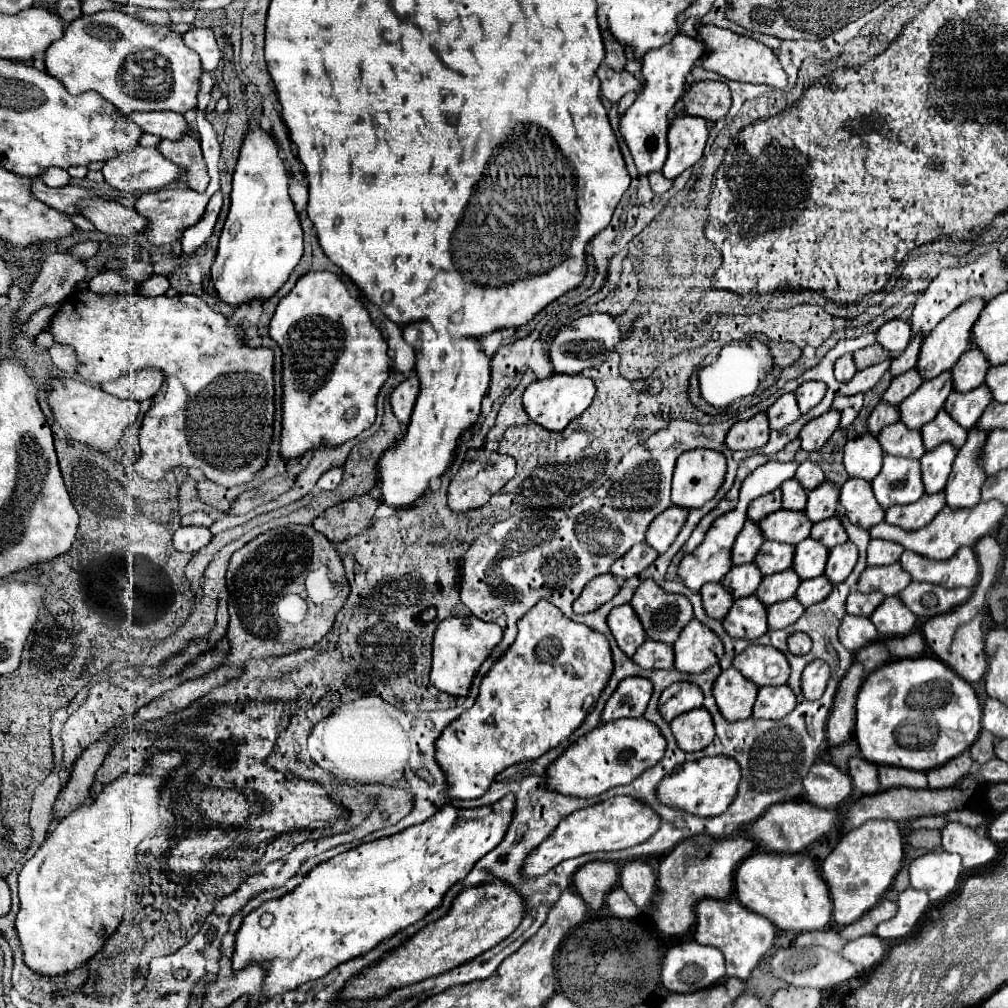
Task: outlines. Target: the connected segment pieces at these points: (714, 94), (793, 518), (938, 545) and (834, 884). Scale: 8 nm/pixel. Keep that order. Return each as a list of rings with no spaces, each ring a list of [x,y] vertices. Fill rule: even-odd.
[[[699,81],[689,85],[683,95],[683,103],[687,113],[715,123],[727,115],[731,93],[729,87],[721,81]]]
[[[779,509],[767,515],[765,519],[761,519],[759,529],[763,531],[763,537],[769,541],[797,545],[809,537],[811,521],[805,517],[803,511]]]
[[[981,501],[979,505],[971,507],[971,511],[951,511],[949,507],[945,507],[927,527],[919,529],[919,531],[903,531],[895,525],[889,525],[889,523],[879,523],[875,527],[869,529],[869,535],[871,539],[887,539],[887,541],[893,541],[893,543],[899,543],[903,545],[907,551],[915,551],[917,555],[923,555],[927,559],[935,559],[935,561],[947,561],[951,559],[957,549],[965,547],[965,545],[975,545],[983,535],[991,533],[993,527],[1001,521],[1005,513],[1005,507],[999,503],[999,501]]]
[[[867,821],[847,831],[837,847],[823,861],[821,875],[829,887],[833,901],[833,921],[845,927],[875,907],[889,889],[903,861],[903,837],[895,821]]]

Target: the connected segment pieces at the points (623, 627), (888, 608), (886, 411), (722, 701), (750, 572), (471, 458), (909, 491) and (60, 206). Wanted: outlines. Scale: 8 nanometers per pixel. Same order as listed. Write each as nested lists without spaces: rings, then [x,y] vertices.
[[[631,605],[615,607],[607,617],[607,625],[609,625],[619,649],[627,657],[633,657],[637,647],[645,641],[645,633],[643,633],[643,627],[641,627],[635,611],[631,609]]]
[[[887,597],[871,615],[873,625],[881,637],[903,637],[909,635],[915,625],[915,615],[903,607],[899,597]]]
[[[881,401],[881,403],[873,409],[873,413],[869,415],[869,419],[867,419],[867,429],[869,429],[869,433],[871,433],[873,437],[877,437],[883,427],[887,427],[887,425],[891,425],[891,423],[897,423],[897,421],[899,421],[899,409],[897,409],[897,407],[891,407],[891,405],[887,405],[887,403]]]
[[[735,667],[723,671],[713,683],[713,697],[729,723],[751,717],[757,691],[757,685],[747,681]]]
[[[747,563],[747,565],[733,567],[723,577],[721,583],[723,583],[723,587],[727,587],[727,591],[733,595],[733,599],[741,599],[741,597],[753,595],[757,591],[761,579],[763,579],[763,575],[755,567],[755,563]]]
[[[469,449],[465,461],[461,463],[457,475],[451,479],[447,501],[453,511],[469,511],[483,507],[493,493],[497,493],[515,475],[515,459],[487,449]]]
[[[885,455],[883,469],[873,479],[873,493],[883,509],[915,503],[925,493],[919,461]]]
[[[39,177],[31,179],[31,191],[39,201],[43,201],[45,205],[49,205],[61,213],[67,213],[67,215],[73,215],[77,211],[79,199],[93,195],[91,191],[85,191],[85,189],[73,187],[73,185],[53,189],[53,187],[47,187]]]

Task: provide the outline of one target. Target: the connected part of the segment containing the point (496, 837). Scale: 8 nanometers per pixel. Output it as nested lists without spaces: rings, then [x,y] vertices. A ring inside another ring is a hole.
[[[513,793],[489,807],[457,809],[453,805],[443,805],[431,819],[419,825],[413,825],[391,837],[363,843],[325,863],[319,863],[291,893],[263,903],[243,919],[239,931],[235,933],[233,973],[243,971],[249,963],[261,965],[265,969],[261,997],[271,999],[275,995],[289,993],[307,981],[319,979],[337,965],[371,951],[379,941],[393,937],[397,931],[413,925],[431,909],[441,905],[447,889],[465,879],[473,865],[501,843],[513,815],[513,805]],[[263,913],[271,913],[275,917],[269,927],[261,927],[259,923]]]

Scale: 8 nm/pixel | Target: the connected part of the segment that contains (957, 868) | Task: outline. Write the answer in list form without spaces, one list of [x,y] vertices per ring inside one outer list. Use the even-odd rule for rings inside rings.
[[[925,853],[909,867],[911,887],[927,891],[931,901],[945,899],[957,885],[961,875],[961,859],[953,853]]]

